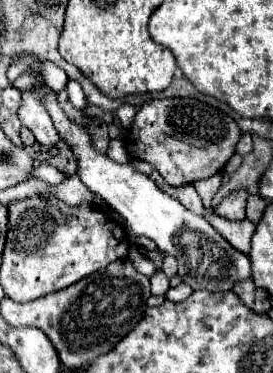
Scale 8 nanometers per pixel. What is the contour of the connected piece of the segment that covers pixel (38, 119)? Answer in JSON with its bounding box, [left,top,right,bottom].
[17,89,59,145]

